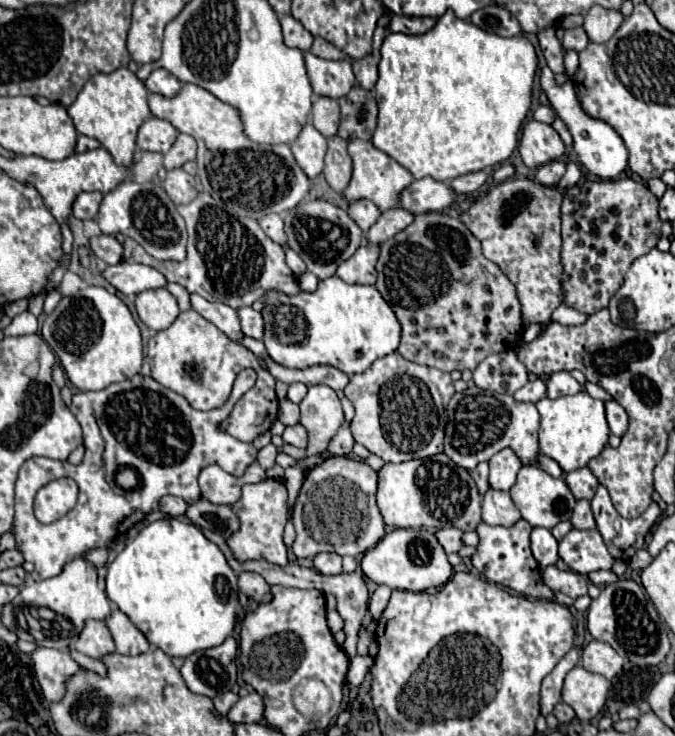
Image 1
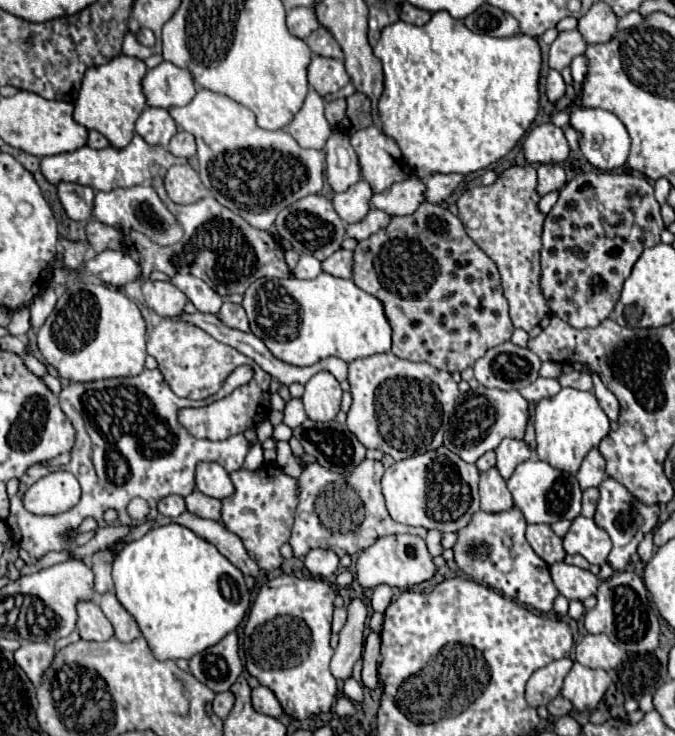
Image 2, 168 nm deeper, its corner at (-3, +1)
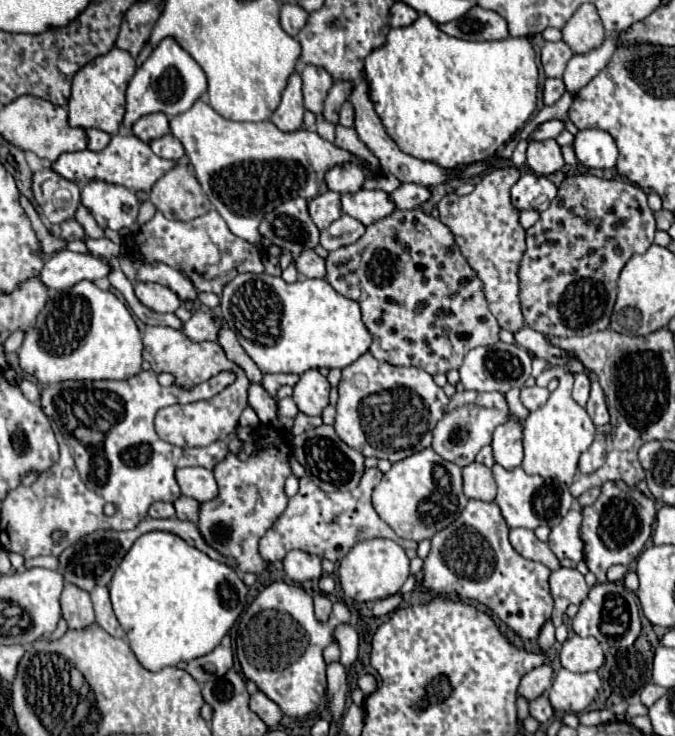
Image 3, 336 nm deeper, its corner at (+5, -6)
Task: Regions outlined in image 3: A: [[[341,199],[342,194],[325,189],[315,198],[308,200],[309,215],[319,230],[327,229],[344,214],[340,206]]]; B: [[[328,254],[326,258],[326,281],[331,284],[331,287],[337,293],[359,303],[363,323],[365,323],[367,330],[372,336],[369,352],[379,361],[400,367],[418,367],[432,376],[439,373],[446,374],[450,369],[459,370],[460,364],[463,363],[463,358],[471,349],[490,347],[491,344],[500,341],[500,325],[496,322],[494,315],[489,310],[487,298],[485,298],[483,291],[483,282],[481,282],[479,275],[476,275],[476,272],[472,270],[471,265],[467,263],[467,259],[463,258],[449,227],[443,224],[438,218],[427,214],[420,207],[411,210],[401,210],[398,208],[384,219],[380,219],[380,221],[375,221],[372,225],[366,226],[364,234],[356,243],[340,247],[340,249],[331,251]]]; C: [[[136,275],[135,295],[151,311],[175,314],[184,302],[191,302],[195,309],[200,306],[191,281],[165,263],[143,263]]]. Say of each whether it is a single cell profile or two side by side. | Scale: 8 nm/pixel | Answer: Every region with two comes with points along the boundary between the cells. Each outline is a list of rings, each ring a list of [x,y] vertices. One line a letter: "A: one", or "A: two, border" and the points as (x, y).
A: one
B: one
C: two, border (136, 282), (148, 281), (163, 284), (170, 288), (183, 302)

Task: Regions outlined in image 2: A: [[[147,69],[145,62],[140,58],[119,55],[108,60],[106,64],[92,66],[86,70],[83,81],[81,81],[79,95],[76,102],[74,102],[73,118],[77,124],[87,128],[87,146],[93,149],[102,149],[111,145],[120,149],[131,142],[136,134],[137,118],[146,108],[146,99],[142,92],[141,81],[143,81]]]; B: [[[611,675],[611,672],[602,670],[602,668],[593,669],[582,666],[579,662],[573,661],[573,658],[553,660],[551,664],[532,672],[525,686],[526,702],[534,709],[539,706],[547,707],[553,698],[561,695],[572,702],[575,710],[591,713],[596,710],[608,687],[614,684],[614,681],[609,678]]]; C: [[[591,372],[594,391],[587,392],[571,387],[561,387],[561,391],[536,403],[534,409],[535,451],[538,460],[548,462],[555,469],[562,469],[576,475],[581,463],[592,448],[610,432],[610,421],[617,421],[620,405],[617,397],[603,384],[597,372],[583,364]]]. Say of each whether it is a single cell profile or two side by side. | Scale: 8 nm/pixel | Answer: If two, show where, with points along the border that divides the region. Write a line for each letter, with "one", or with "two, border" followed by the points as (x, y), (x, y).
A: two, border (88, 131), (96, 129), (110, 144)
B: two, border (574, 661), (564, 677), (560, 687), (560, 694)
C: two, border (594, 391), (593, 393), (598, 401), (598, 405), (610, 420)

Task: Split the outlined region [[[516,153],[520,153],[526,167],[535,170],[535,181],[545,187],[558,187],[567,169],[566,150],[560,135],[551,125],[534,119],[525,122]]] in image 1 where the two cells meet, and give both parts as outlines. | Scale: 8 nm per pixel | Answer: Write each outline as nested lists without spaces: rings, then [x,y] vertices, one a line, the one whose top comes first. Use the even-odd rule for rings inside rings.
[[[534,119],[523,124],[516,153],[520,153],[524,165],[532,170],[566,157],[565,145],[557,131]]]
[[[566,159],[550,161],[546,165],[541,165],[536,168],[533,174],[534,180],[545,185],[545,187],[558,187],[558,182],[566,173],[567,161]]]

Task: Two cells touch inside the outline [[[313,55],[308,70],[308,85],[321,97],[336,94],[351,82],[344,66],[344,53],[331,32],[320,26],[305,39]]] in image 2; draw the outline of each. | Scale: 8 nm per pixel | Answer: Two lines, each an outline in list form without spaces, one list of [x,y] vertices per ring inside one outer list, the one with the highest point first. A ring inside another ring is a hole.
[[[321,25],[319,29],[315,29],[314,32],[311,32],[305,39],[305,43],[307,43],[314,55],[344,61],[343,50],[325,26]]]
[[[312,55],[308,70],[308,85],[321,97],[336,94],[351,82],[344,61]]]

